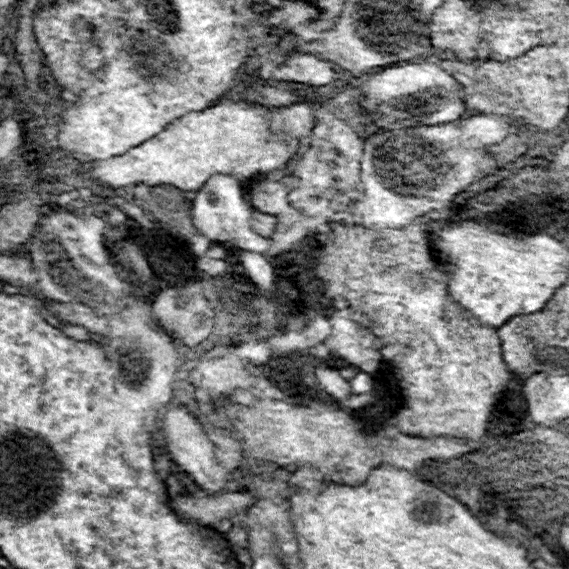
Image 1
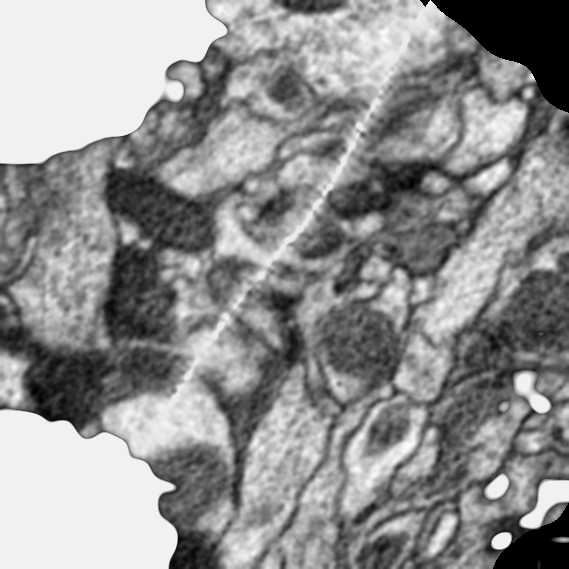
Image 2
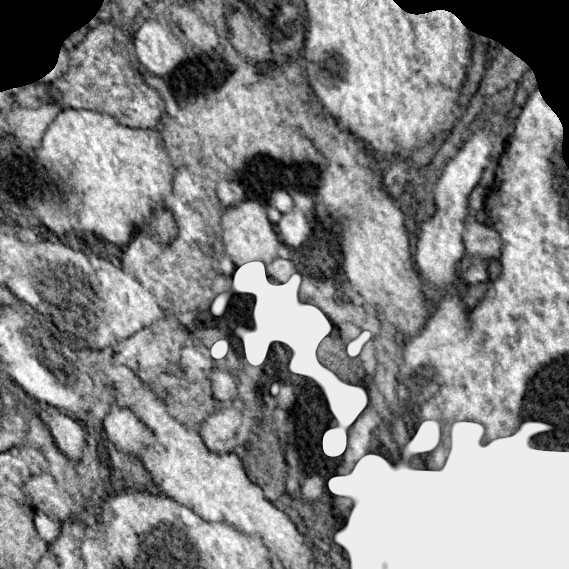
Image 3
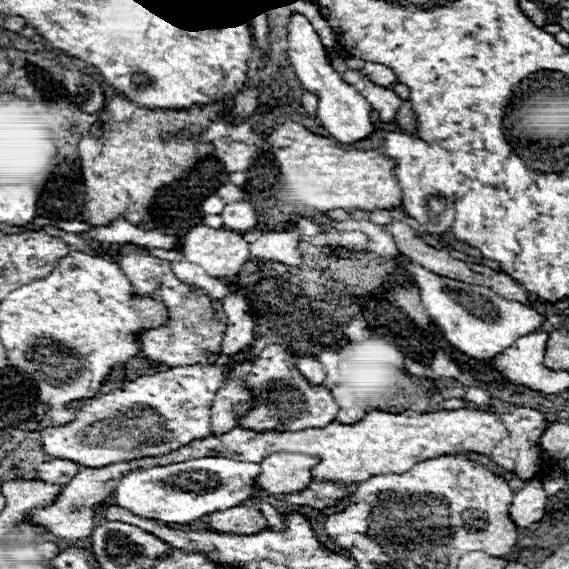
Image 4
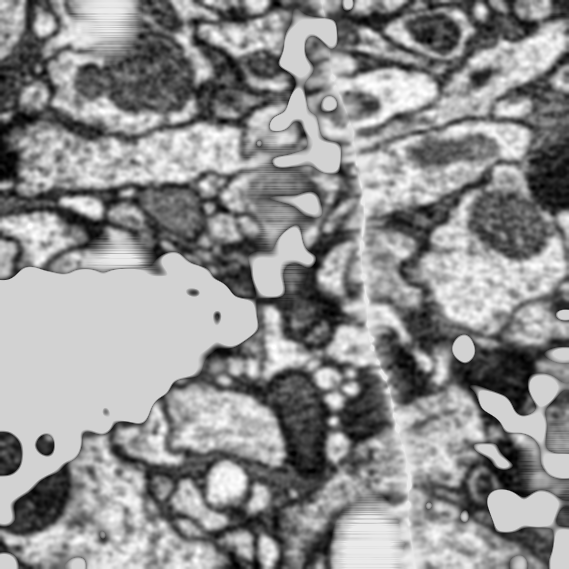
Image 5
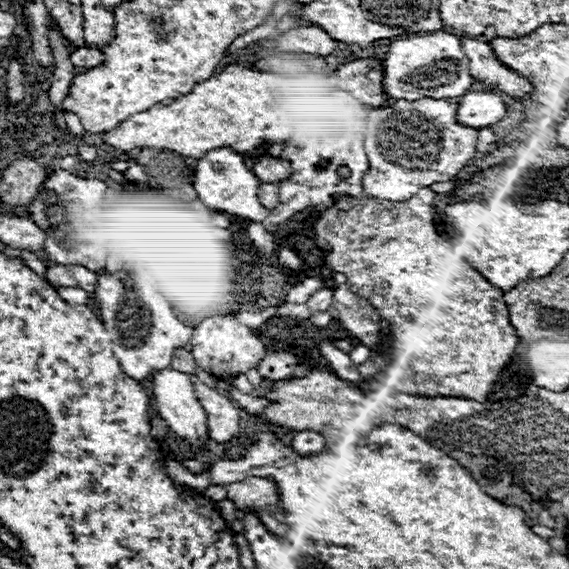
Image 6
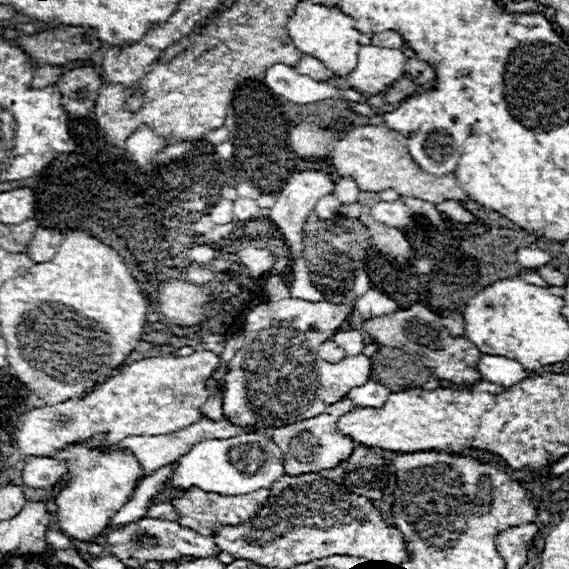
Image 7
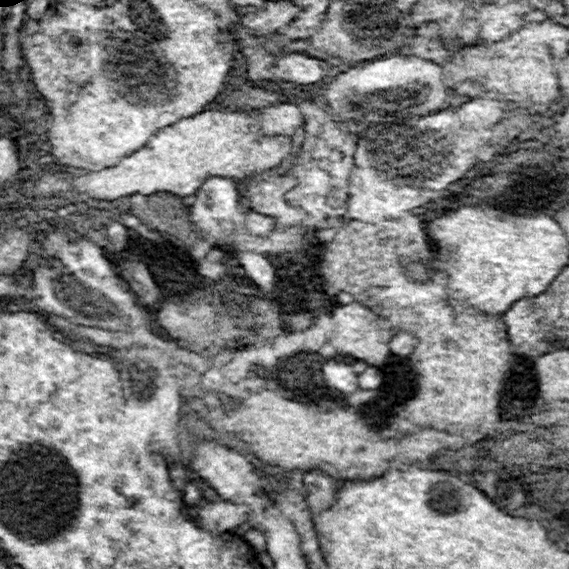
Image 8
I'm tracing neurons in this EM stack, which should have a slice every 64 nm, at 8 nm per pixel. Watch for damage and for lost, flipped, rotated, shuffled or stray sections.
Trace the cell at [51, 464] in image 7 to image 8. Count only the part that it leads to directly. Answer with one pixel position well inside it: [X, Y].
[479, 111]

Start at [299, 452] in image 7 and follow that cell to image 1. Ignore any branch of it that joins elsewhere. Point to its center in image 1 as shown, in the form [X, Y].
[299, 121]

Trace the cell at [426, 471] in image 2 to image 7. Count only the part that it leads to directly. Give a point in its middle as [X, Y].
[205, 512]

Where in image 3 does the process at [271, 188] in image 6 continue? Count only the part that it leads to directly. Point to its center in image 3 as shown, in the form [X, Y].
[224, 383]

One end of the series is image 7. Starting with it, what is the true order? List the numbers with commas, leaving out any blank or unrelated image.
7, 2, 5, 4, 3, 8, 1, 6

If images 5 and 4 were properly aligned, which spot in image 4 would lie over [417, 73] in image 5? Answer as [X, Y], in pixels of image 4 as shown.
[143, 511]

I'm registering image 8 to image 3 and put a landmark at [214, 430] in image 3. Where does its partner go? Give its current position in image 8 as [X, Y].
[222, 191]

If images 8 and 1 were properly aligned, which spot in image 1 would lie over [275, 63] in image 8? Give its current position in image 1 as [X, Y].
[288, 63]

